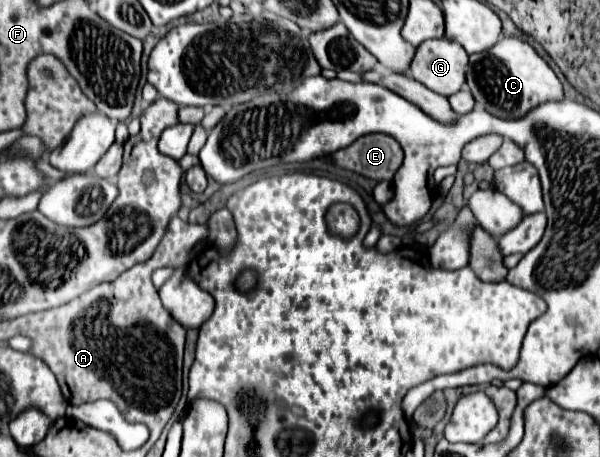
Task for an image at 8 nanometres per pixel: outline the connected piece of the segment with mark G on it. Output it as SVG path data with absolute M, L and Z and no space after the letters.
M442 37L436 41L424 41L416 49L410 73L430 91L450 97L464 85L466 67L468 53L464 51L464 47Z

